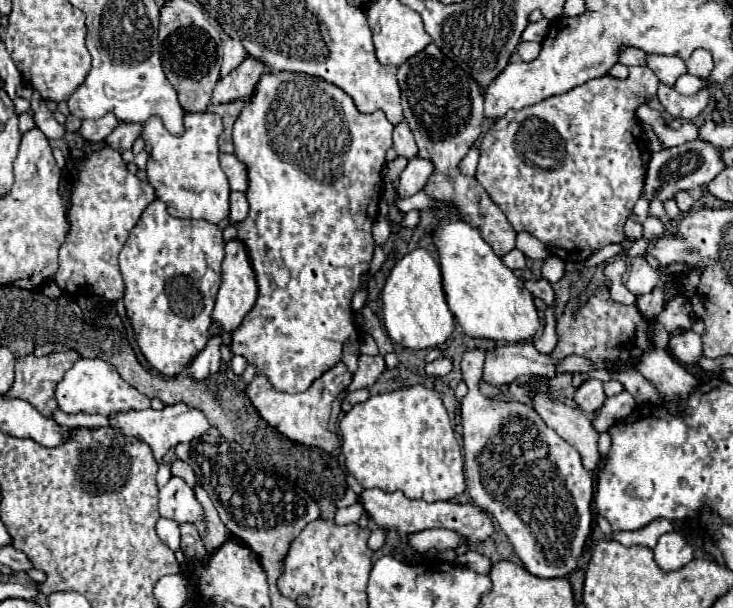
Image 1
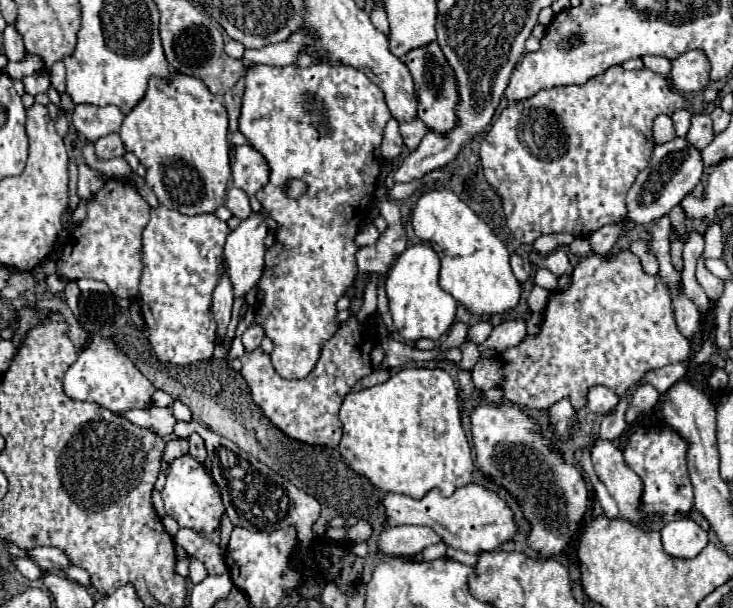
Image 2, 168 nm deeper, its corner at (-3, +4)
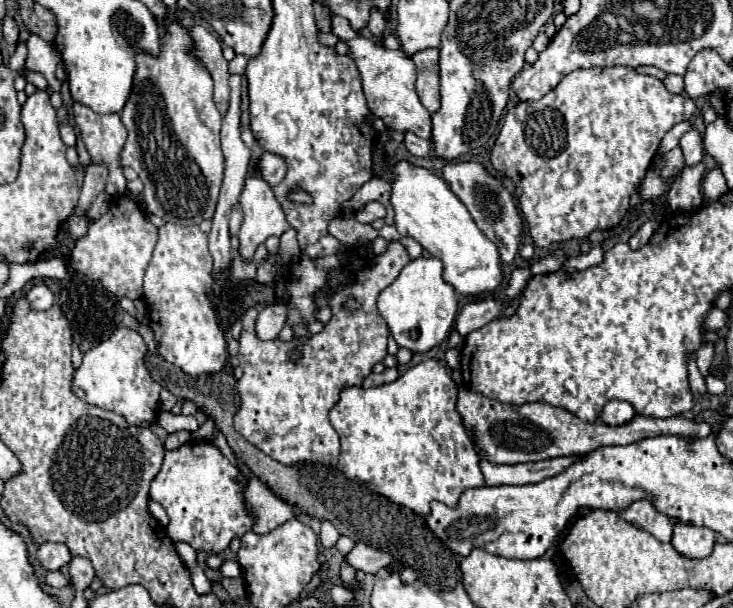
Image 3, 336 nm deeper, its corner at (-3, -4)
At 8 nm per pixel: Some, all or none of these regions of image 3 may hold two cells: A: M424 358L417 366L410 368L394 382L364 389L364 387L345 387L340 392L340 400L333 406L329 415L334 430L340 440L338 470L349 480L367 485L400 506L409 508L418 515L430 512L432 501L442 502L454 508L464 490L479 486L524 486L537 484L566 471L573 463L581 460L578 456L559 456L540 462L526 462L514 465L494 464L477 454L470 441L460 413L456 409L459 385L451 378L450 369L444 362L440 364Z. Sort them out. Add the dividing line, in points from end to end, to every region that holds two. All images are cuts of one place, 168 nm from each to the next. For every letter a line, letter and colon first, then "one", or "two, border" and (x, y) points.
A: two, border (480, 456), (478, 458), (478, 466), (485, 484)

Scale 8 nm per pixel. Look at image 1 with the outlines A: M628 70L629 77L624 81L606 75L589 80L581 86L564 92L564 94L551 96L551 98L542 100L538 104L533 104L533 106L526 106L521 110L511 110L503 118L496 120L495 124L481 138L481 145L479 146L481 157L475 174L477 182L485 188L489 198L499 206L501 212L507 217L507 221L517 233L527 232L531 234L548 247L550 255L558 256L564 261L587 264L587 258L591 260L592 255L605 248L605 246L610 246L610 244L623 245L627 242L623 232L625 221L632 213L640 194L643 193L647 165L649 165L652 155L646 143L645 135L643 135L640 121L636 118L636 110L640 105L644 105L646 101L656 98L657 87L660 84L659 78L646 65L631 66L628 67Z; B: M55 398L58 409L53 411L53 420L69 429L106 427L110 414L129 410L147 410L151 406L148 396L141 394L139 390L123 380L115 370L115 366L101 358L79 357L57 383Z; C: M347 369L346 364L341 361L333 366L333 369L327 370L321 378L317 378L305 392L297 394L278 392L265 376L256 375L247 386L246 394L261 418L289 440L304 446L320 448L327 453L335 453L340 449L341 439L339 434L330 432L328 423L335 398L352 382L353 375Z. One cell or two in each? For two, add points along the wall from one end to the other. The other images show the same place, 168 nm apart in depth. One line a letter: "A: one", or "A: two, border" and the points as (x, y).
A: one
B: two, border (58, 409), (69, 414), (80, 412), (101, 413), (108, 417)
C: one

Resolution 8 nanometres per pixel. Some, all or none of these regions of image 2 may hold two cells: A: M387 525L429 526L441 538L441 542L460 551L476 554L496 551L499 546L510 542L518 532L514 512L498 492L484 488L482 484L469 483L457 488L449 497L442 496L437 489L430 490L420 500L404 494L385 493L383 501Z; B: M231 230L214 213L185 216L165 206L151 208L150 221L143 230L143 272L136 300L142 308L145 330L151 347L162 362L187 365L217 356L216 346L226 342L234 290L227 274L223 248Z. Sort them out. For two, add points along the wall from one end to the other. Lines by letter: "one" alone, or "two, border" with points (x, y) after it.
A: one
B: two, border (223, 261), (220, 264), (220, 274), (216, 280), (211, 299), (212, 312), (220, 344)

